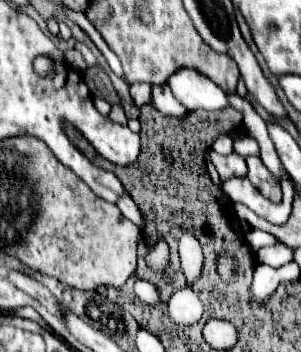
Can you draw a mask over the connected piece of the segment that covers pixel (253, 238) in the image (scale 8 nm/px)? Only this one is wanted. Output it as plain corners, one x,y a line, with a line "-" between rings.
252,229
246,233
246,241
251,250
256,253
262,245
282,245
274,235
268,235
262,230

